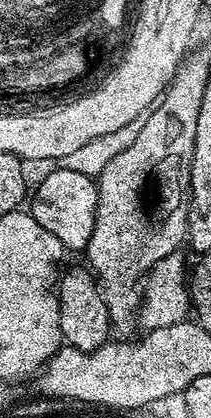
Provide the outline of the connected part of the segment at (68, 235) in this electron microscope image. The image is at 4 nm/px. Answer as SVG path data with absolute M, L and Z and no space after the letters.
M60 166L54 168L54 172L47 173L37 184L37 193L33 196L31 215L35 218L35 222L39 222L39 226L43 226L43 230L48 230L51 234L55 234L55 238L59 238L62 249L77 248L77 250L84 250L89 244L91 230L95 230L97 181L94 177L78 174L75 170L67 170Z

